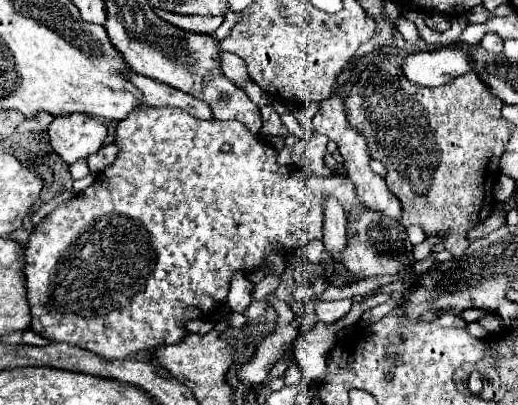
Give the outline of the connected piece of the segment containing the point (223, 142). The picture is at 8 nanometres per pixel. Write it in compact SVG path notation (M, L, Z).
M138 107L126 119L122 119L116 127L116 143L120 153L116 161L96 175L94 183L74 195L72 199L58 205L46 219L42 219L36 231L30 235L26 245L26 287L28 287L28 305L32 323L30 329L50 341L56 343L70 343L92 351L104 359L124 359L140 351L150 351L160 345L176 343L186 335L182 327L186 321L192 319L206 319L220 307L226 305L226 295L230 289L230 277L234 271L252 271L254 267L264 265L264 255L274 249L282 247L284 253L292 253L294 249L304 247L312 239L322 239L322 203L326 195L332 195L340 201L344 209L352 205L360 205L356 197L356 189L348 177L330 175L330 177L304 177L298 167L286 167L276 163L276 151L268 147L264 141L252 137L240 121L216 121L216 119L196 119L178 107Z

